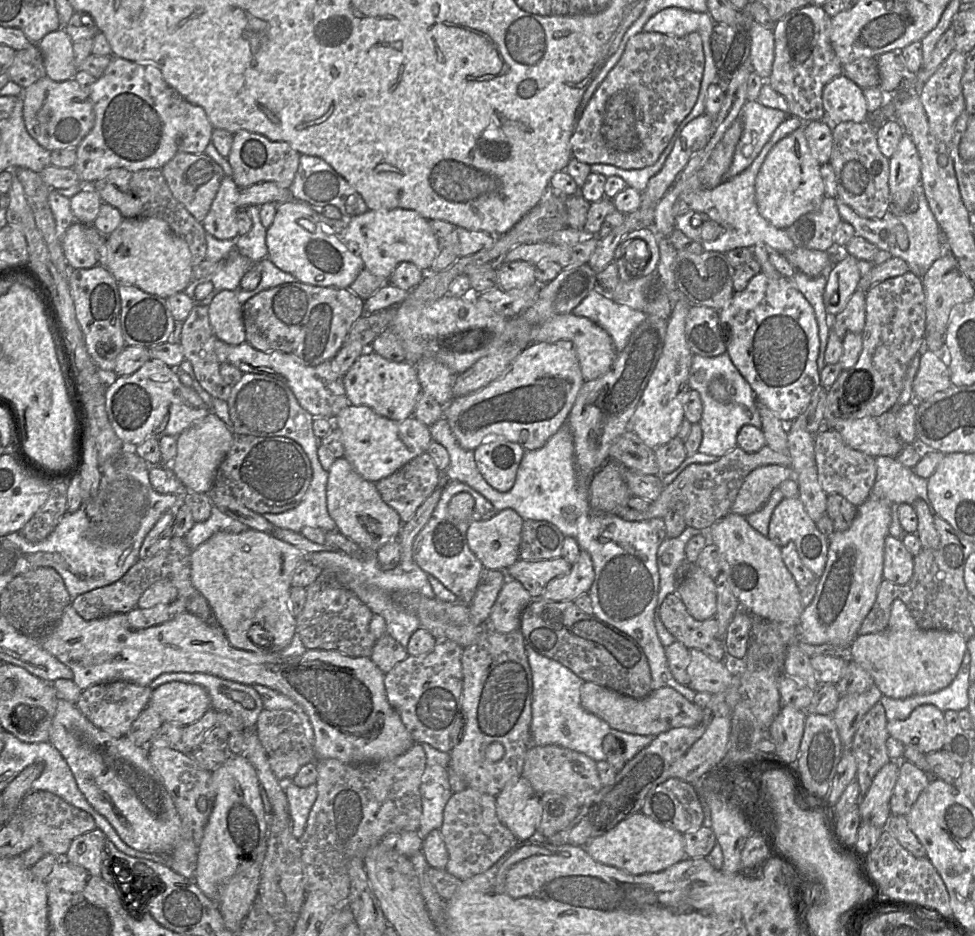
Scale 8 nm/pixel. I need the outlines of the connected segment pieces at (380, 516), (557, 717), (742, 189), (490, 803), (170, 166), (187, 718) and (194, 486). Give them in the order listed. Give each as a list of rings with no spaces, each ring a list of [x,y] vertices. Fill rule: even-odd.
[[[344,457],[336,458],[328,471],[326,486],[327,511],[342,535],[360,546],[363,551],[377,552],[383,545],[398,537],[402,521],[399,514],[384,502],[376,484],[359,475]]]
[[[526,648],[532,675],[531,702],[531,743],[532,745],[558,745],[580,752],[595,762],[606,760],[602,749],[603,738],[607,734],[615,736],[622,744],[625,763],[648,746],[653,735],[637,735],[613,729],[607,722],[586,711],[580,702],[583,680],[556,660]]]
[[[788,115],[788,117],[777,127],[769,141],[763,146],[762,150],[752,162],[752,164],[744,171],[732,178],[727,178],[715,188],[698,191],[684,191],[679,196],[679,198],[683,198],[685,200],[689,207],[689,210],[685,214],[675,217],[675,228],[683,232],[688,238],[700,243],[704,251],[717,251],[720,253],[726,253],[735,248],[751,248],[758,243],[763,243],[768,248],[770,248],[771,251],[775,251],[782,255],[786,252],[792,252],[796,248],[796,246],[791,238],[788,236],[786,229],[778,229],[774,227],[771,223],[769,223],[760,215],[756,202],[755,180],[767,154],[772,149],[772,147],[784,137],[798,129],[803,123],[808,122],[803,122],[800,118],[796,116]],[[695,213],[699,213],[699,219],[701,221],[707,221],[708,219],[711,219],[717,222],[723,228],[723,232],[721,233],[721,235],[713,241],[704,240],[701,236],[701,227],[692,227],[691,225],[691,217]]]
[[[466,788],[453,793],[445,805],[439,829],[448,851],[445,870],[461,881],[487,871],[520,843],[498,819],[495,801],[494,796]]]
[[[204,152],[179,153],[161,168],[161,172],[174,198],[182,203],[198,222],[202,223],[225,177],[222,168]]]
[[[172,681],[153,690],[149,704],[164,722],[188,726],[211,708],[211,699],[200,685]]]
[[[210,411],[203,419],[177,436],[177,453],[169,465],[186,491],[208,493],[214,483],[216,471],[233,442],[233,431]]]

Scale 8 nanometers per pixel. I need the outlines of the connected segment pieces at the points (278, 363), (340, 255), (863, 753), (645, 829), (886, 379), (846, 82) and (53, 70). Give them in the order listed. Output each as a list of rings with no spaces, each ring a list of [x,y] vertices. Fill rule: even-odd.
[[[248,342],[239,345],[229,345],[228,363],[239,368],[243,373],[259,373],[272,376],[286,384],[303,409],[313,417],[334,417],[345,407],[352,405],[346,395],[343,377],[335,372],[331,360],[310,366],[294,354],[282,351],[264,352],[251,346]]]
[[[296,200],[278,204],[274,220],[266,231],[267,258],[278,269],[291,274],[299,282],[321,287],[349,288],[364,269],[363,261],[347,247],[347,243],[312,216],[312,209],[316,207]]]
[[[877,702],[863,716],[853,736],[851,751],[857,763],[856,781],[861,796],[866,794],[877,772],[891,760],[886,747],[890,736],[887,721],[884,707]]]
[[[641,811],[593,838],[584,848],[595,861],[632,875],[660,872],[686,858],[683,834],[655,822]]]
[[[914,273],[889,278],[866,292],[862,351],[857,363],[842,370],[828,389],[823,427],[833,429],[839,419],[880,417],[896,404],[913,357],[925,348],[925,323],[924,287]]]
[[[843,74],[824,86],[822,104],[825,121],[832,125],[868,120],[867,101],[863,89]]]
[[[65,29],[45,35],[37,44],[43,55],[46,76],[56,82],[72,79],[77,72],[73,41]]]

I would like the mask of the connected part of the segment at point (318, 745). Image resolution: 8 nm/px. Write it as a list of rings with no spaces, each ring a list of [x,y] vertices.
[[[71,603],[66,606],[61,618],[39,638],[39,641],[41,646],[47,652],[55,656],[60,662],[72,670],[74,674],[73,681],[81,691],[96,684],[114,681],[128,681],[141,686],[149,686],[149,684],[158,676],[169,672],[207,673],[242,684],[261,684],[270,687],[291,698],[293,701],[299,704],[307,714],[315,734],[315,760],[334,758],[348,764],[379,762],[393,759],[403,754],[415,743],[405,725],[403,724],[399,714],[387,700],[384,686],[385,674],[374,664],[370,657],[351,657],[335,650],[322,649],[307,649],[301,655],[289,657],[283,657],[279,653],[259,654],[233,647],[227,639],[223,629],[219,625],[208,623],[188,612],[178,614],[171,620],[158,625],[150,626],[144,629],[133,629],[130,626],[125,613],[116,613],[94,620],[85,620],[76,612]]]

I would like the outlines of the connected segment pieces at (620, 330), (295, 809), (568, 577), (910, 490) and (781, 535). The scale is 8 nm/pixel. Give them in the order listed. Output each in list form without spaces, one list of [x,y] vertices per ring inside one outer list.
[[[597,287],[571,311],[576,316],[587,317],[603,328],[612,338],[616,351],[622,351],[646,314],[615,302],[608,293]]]
[[[293,781],[283,784],[292,818],[292,833],[298,840],[305,831],[310,810],[317,798],[317,786],[299,787]]]
[[[581,550],[578,560],[569,572],[552,579],[545,587],[540,598],[554,602],[575,601],[587,594],[594,581],[594,568],[591,556]]]
[[[875,457],[876,480],[870,498],[880,498],[891,504],[909,503],[922,499],[927,504],[933,518],[936,511],[928,497],[928,481],[916,475],[911,468],[902,465],[896,457]]]
[[[798,496],[784,498],[775,507],[770,519],[767,537],[779,547],[793,542],[802,563],[817,577],[822,576],[828,556],[828,538],[820,532]]]

